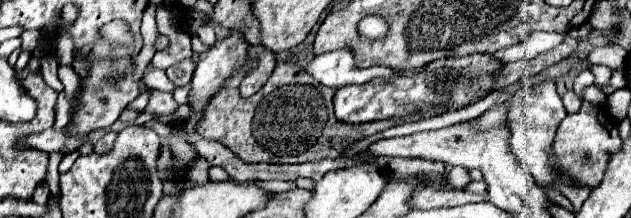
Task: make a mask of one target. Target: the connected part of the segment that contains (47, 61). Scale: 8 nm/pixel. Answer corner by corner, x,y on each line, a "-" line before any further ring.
45,56
41,60
41,74
43,74
43,80
55,90
55,92
63,92
63,84
59,82
57,78
57,60
55,56

